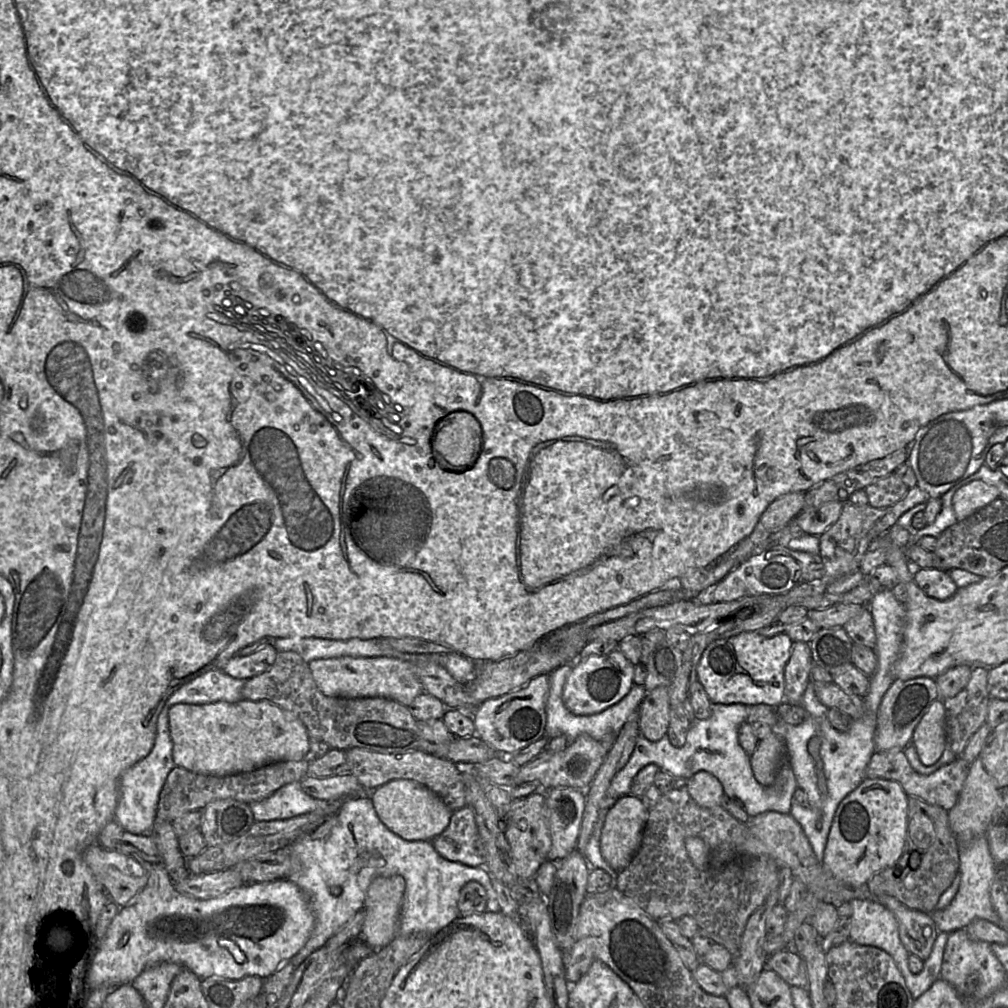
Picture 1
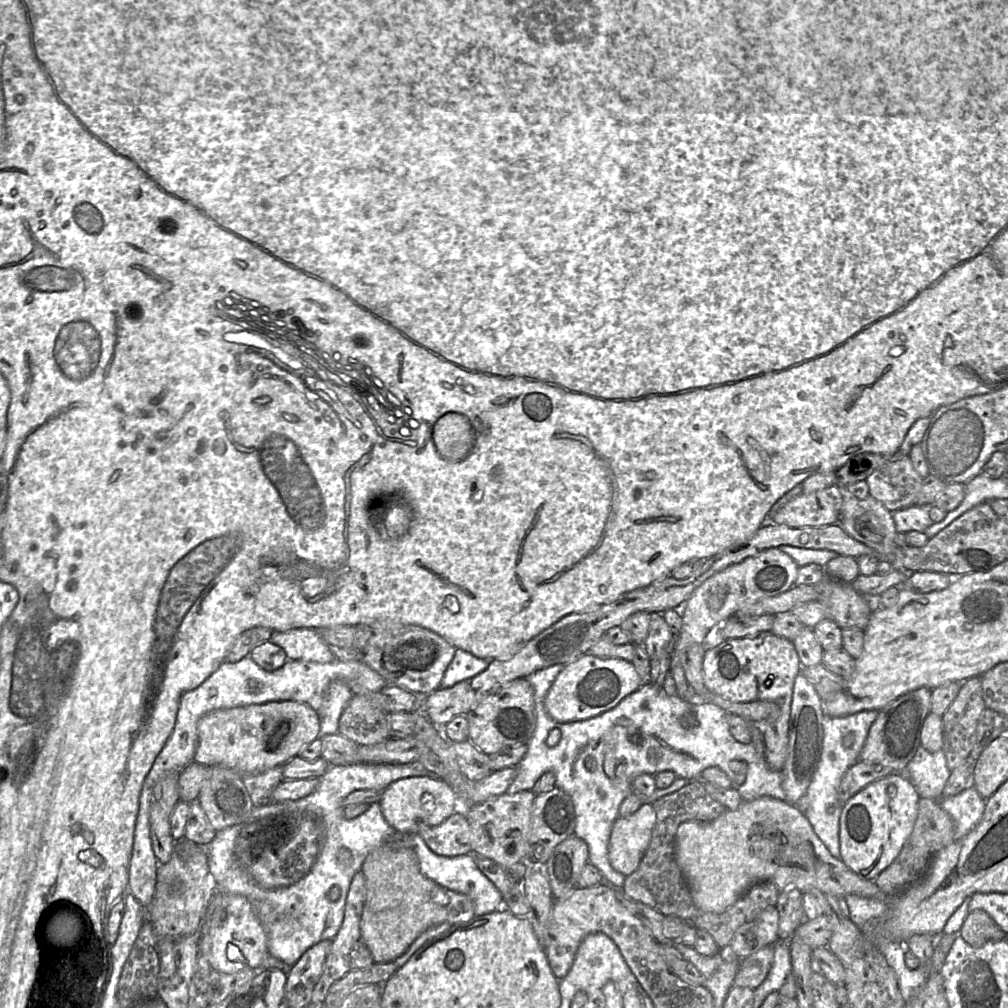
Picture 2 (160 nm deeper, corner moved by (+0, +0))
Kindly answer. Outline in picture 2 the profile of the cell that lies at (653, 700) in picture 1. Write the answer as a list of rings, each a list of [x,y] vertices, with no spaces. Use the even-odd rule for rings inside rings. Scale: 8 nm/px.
[[[770,548],[756,556],[731,565],[713,575],[699,586],[681,609],[683,625],[676,638],[674,651],[679,665],[685,664],[686,652],[695,644],[703,644],[708,633],[714,633],[724,621],[732,618],[739,610],[759,600],[775,597],[795,586],[799,566],[779,548]]]

